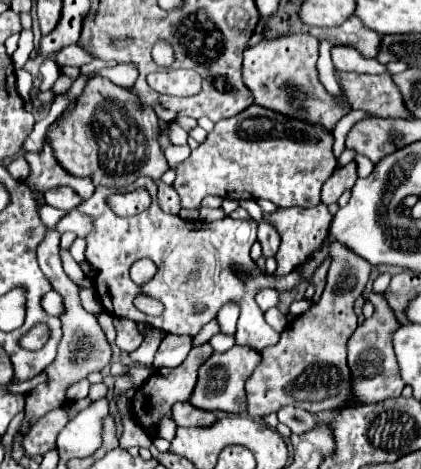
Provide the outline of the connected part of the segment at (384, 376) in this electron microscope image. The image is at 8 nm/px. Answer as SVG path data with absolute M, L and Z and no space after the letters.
M369 294L369 300L375 306L375 312L361 326L357 326L349 340L349 368L353 372L353 396L355 402L359 402L359 406L395 398L401 394L405 386L401 380L401 372L391 342L393 330L397 330L401 322L395 318L393 310L389 310L389 304L385 302L383 294Z

